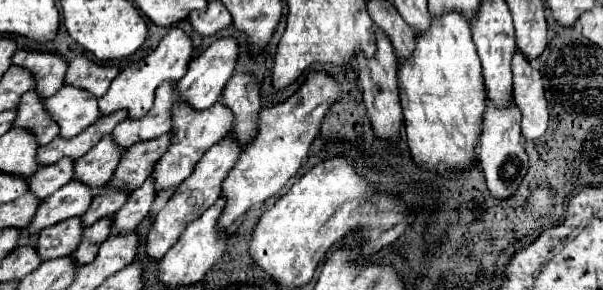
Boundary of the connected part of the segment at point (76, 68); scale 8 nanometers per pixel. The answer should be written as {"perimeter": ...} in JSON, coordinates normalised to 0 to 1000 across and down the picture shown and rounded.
{"perimeter":[[[128,193],[128,200],[114,207],[108,290],[144,310],[158,338],[167,338],[181,310],[194,248],[197,241],[191,228],[164,228],[141,193]]]}

